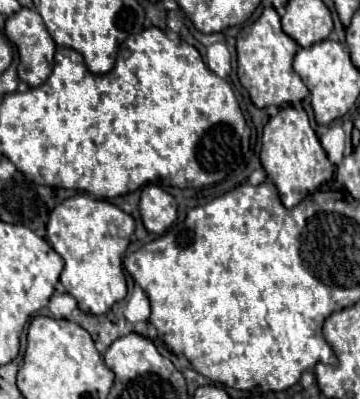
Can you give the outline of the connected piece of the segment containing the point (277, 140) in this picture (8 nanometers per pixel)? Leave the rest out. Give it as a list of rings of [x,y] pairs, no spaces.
[[[294,105],[280,109],[280,113],[264,125],[260,161],[268,177],[278,187],[280,199],[288,209],[296,207],[306,195],[330,183],[336,171],[336,167],[328,161],[316,132],[310,127],[306,111],[301,106]]]

